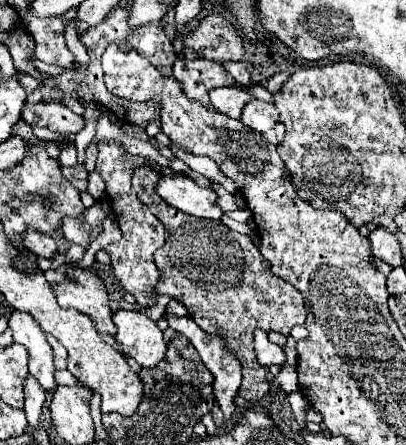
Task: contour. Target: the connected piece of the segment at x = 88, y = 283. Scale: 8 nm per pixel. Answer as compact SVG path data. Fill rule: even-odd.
M69 267L61 283L51 283L55 299L61 307L73 307L83 315L91 317L97 331L115 335L115 325L111 321L107 289L103 281L89 269Z

